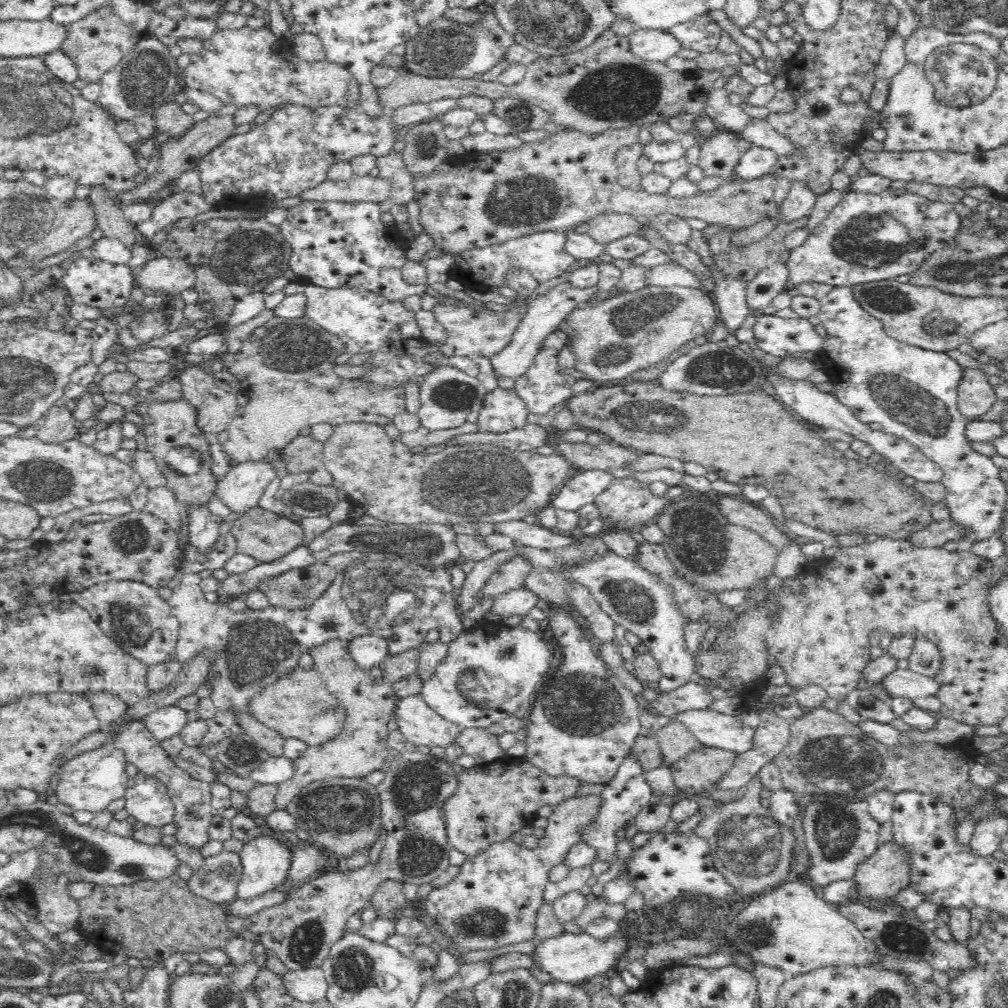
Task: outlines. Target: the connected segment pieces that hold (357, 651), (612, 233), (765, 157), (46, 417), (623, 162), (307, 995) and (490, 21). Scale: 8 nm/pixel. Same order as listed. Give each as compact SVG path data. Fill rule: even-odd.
M358 635L348 641L349 653L358 668L370 671L389 653L385 639L374 635Z
M616 212L596 216L588 222L586 234L596 242L606 245L631 234L637 234L641 219Z
M753 145L750 150L741 154L735 174L744 181L760 179L764 175L773 173L777 162L778 156L773 150Z
M52 406L36 423L36 438L46 444L63 444L79 437L73 412L63 406Z
M639 143L624 145L615 154L617 166L616 177L618 182L627 189L640 191L642 175L638 172L637 162L643 155L643 147Z
M320 967L288 971L281 977L287 991L299 1001L312 1002L327 996L327 980Z
M494 10L481 14L472 24L442 16L405 42L404 70L430 78L482 79L485 73L506 58L509 48L516 43L516 39L500 24Z

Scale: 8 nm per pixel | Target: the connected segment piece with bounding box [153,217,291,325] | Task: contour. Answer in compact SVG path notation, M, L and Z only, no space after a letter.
M264 217L251 220L217 218L205 222L196 222L187 228L174 227L167 230L167 239L156 246L153 255L181 258L193 268L195 274L194 287L199 294L197 302L214 301L215 308L211 312L210 324L219 325L228 320L239 298L249 292L262 291L266 285L275 278L283 276L289 270L291 248L285 236L281 233L281 227L268 223Z

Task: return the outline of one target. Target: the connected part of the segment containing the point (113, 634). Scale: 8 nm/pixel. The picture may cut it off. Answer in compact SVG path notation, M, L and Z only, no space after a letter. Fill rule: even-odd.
M112 580L81 592L56 594L54 601L74 602L89 612L101 631L138 662L147 667L168 660L175 651L179 622L157 589L133 580Z

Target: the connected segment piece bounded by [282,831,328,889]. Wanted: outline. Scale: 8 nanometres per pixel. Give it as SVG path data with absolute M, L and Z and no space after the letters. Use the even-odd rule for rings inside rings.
M284 832L282 838L287 838L286 843L292 853L286 878L290 886L294 889L302 887L314 874L325 871L328 858L322 849L318 849L310 841L302 842L296 832Z

